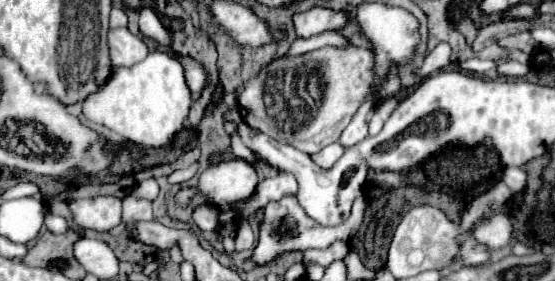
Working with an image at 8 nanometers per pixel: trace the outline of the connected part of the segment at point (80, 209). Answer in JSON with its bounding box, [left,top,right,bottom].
[69,197,121,231]

